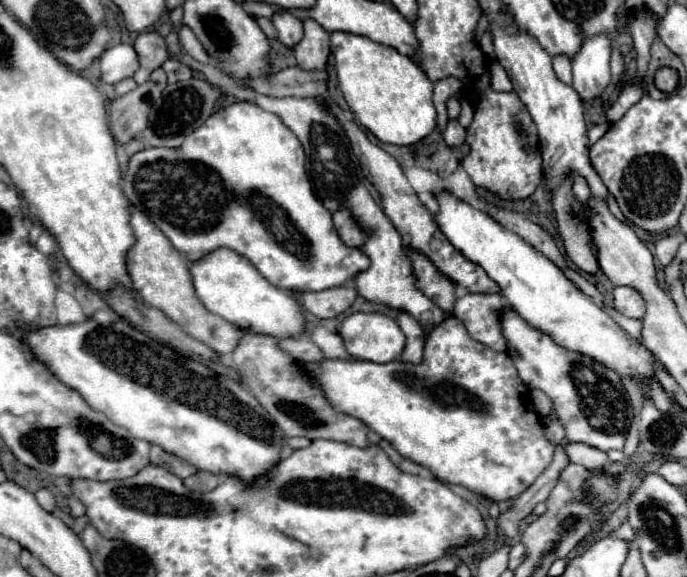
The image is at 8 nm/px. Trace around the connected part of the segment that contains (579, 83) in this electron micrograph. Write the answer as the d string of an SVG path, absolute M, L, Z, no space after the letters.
M607 34L587 36L573 56L573 88L583 102L597 98L611 82L611 40Z

